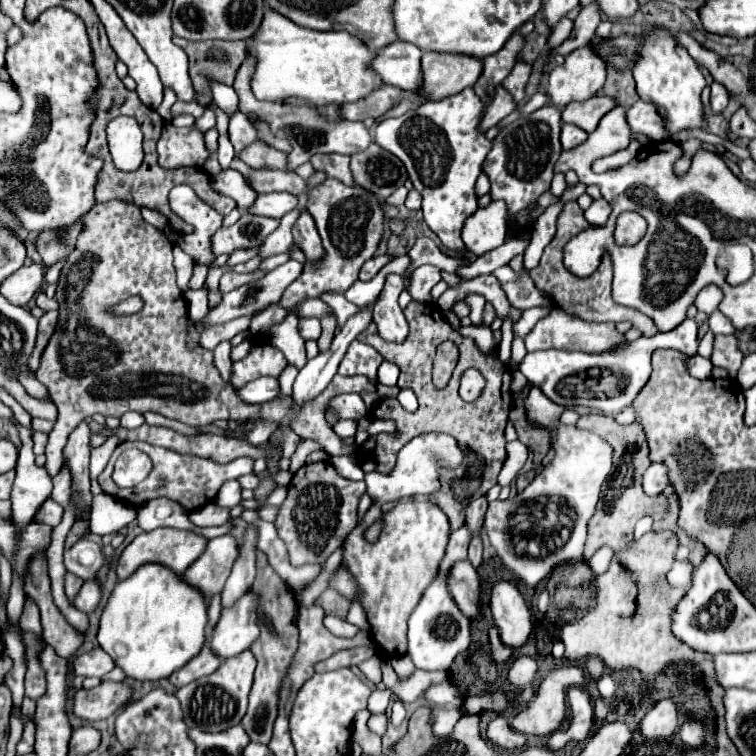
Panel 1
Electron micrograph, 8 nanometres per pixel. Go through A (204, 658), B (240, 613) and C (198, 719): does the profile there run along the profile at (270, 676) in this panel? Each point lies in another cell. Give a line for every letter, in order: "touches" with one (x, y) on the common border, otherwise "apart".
A: apart
B: touches (259, 617)
C: touches (251, 685)

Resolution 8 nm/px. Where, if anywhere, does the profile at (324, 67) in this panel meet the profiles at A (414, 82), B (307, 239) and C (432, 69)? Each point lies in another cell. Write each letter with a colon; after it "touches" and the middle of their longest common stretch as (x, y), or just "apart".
A: touches (375, 71)
B: apart
C: apart

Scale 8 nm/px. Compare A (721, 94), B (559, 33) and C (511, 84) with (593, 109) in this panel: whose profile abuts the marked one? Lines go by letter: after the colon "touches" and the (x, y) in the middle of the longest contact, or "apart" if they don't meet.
A: apart
B: apart
C: apart

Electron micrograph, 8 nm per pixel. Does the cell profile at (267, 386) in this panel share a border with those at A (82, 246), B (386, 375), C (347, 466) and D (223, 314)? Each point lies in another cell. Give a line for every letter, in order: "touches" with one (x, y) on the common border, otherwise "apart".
A: touches (255, 402)
B: apart
C: apart
D: apart

